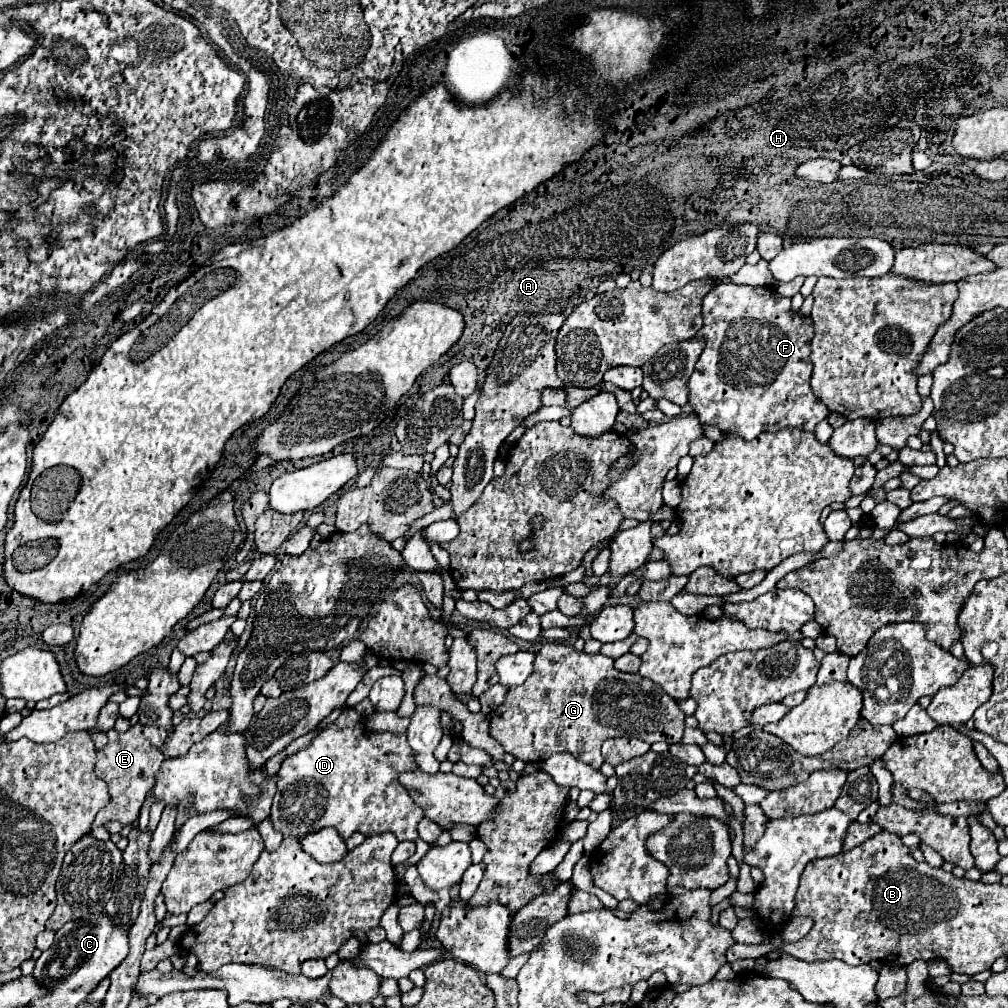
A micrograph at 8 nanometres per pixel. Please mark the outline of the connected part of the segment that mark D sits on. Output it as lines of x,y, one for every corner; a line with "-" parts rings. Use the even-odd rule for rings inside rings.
346,707
334,723
316,731
314,739
304,749
282,761
270,819
274,829
278,829
284,837
300,839
306,833
314,833
314,829
334,827
342,839
348,839
356,831
366,837
390,831
396,835
398,841
418,839
416,825
424,817
424,813
422,809
418,809
418,805
414,805
404,785
398,781
400,773
418,769
414,759
415,751
410,748
406,734
368,731
364,721
364,715
356,713
352,707

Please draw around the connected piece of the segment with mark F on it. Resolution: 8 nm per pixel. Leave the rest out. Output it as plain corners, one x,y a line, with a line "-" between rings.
720,283
716,285
702,303
702,315
704,315
704,327
698,331
698,337
706,337
706,349
702,351
696,369
690,377
690,405
696,411
696,415
700,417
700,423
708,423
718,427
722,433
738,433
744,439
754,439
764,431
778,431
782,427
798,427
798,429
806,429
806,431
814,431
816,423
828,417
828,409
824,405
820,405
820,401
814,397
814,393
810,393
810,375
812,375
812,365
810,365
810,341
814,337
814,325
810,317
804,317
798,311
790,309
790,299
786,297
778,297
776,291
772,287
752,287
752,285
734,285
734,283

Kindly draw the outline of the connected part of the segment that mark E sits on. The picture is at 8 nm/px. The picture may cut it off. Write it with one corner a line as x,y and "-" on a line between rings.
136,723
126,733
118,733
118,731
110,729
106,735
108,735
108,745
98,751
98,761
96,761
94,773
108,783
110,803
96,815
94,823
96,823
96,827
104,825
106,821
120,821
122,825
130,825
138,820
144,797
154,787
154,773
160,769
164,757
142,735
140,723

